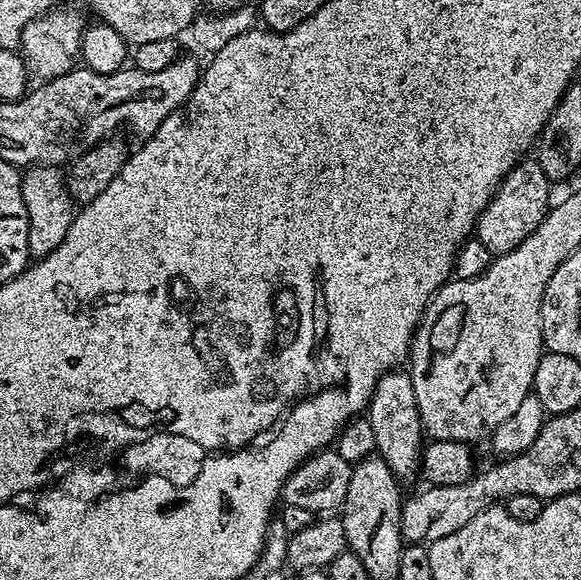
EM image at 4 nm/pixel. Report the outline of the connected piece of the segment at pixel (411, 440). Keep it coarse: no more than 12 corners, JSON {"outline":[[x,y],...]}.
{"outline":[[410,372],[384,375],[365,410],[396,477],[420,472],[425,434]]}

